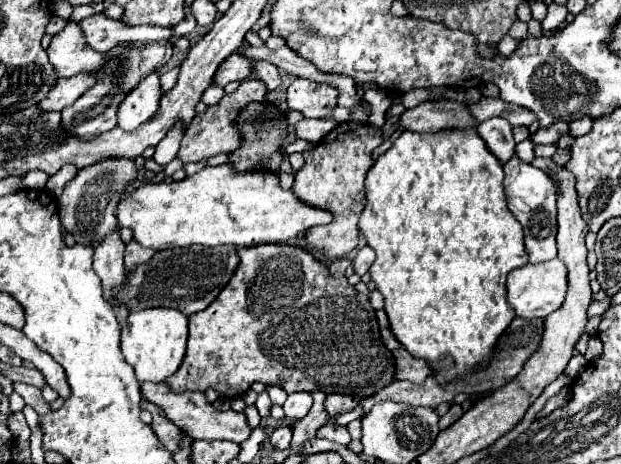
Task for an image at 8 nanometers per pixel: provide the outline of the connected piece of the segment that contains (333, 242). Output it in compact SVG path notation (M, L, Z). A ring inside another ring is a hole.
M345 121L339 123L311 153L305 155L305 165L295 173L295 183L291 191L307 205L317 209L329 209L333 221L329 225L319 225L301 237L301 247L307 251L319 251L327 259L339 259L349 255L357 247L359 239L359 215L365 209L365 175L373 165L371 151L381 145L381 131L369 127L367 123Z

